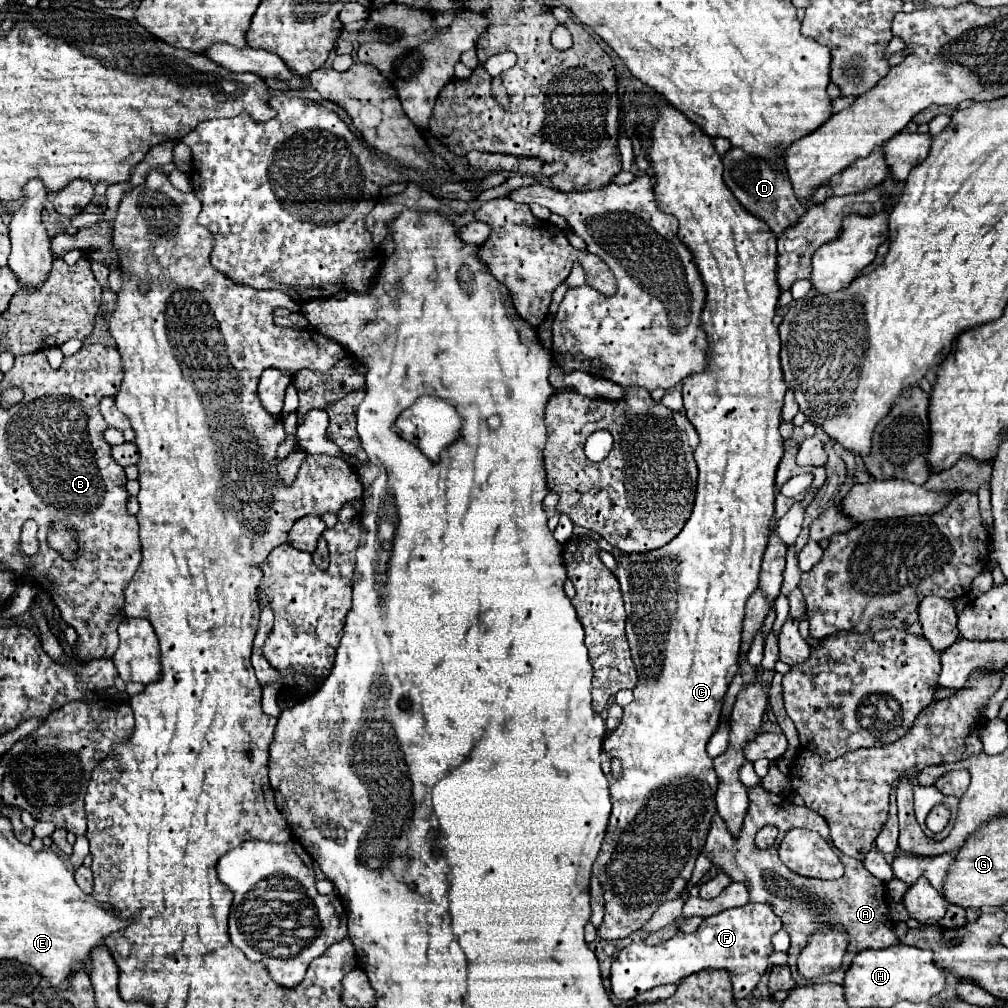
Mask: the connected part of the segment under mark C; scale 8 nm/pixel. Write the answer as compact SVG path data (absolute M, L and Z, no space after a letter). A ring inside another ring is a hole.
M661 104L659 106L659 120L653 126L653 146L651 146L651 154L649 154L651 166L655 168L657 174L657 186L655 186L655 200L659 210L663 210L665 214L673 214L679 220L679 238L683 240L683 244L687 244L687 248L691 248L697 268L701 272L701 278L705 282L707 288L707 306L703 310L703 328L707 332L707 340L709 340L709 364L705 372L699 374L691 374L683 380L683 402L685 402L685 412L689 422L695 426L695 430L699 432L699 446L695 450L695 462L699 468L699 482L697 482L697 496L695 496L695 508L691 512L691 518L685 522L683 530L679 532L679 536L675 536L675 540L671 540L669 544L665 544L663 548L655 548L655 552L639 552L639 554L627 554L627 556L617 556L617 568L613 570L613 574L619 580L621 586L621 594L625 600L625 612L627 612L627 640L631 646L631 656L639 674L639 682L633 690L633 702L627 704L623 708L623 718L621 724L611 732L609 738L603 740L603 756L601 756L601 766L603 772L609 780L609 790L611 790L611 802L613 802L613 812L609 818L609 826L607 826L607 834L605 834L605 842L601 846L601 852L593 864L593 874L597 878L601 878L601 886L605 892L605 918L603 924L597 928L599 938L603 940L619 940L619 938L627 938L629 934L633 934L635 930L639 930L657 910L657 906L661 906L667 900L675 900L687 886L693 866L695 866L695 858L701 854L703 844L705 844L705 836L713 818L713 796L717 792L717 774L713 770L713 760L707 756L705 746L709 742L709 732L715 732L719 726L719 716L721 716L721 706L723 706L723 698L725 692L733 680L733 676L739 670L739 646L741 646L741 626L743 626L743 616L745 616L745 602L747 598L757 590L759 586L759 570L761 570L761 560L763 560L763 552L767 546L767 538L769 538L769 522L773 516L773 500L775 500L775 472L779 466L779 460L783 456L783 438L779 434L779 424L781 424L781 406L783 406L783 396L787 392L785 380L783 380L783 372L781 372L781 364L779 364L779 332L777 326L773 324L773 316L775 316L775 308L777 308L777 300L779 300L779 284L777 284L777 248L775 248L775 240L777 236L771 232L771 228L767 228L767 224L763 224L763 220L759 220L757 216L751 216L751 212L747 212L731 194L731 190L725 186L723 182L723 164L719 154L713 148L711 138L707 138L707 134L693 124L685 114L681 114L679 110L675 110L671 104ZM617 758L621 762L623 774L617 780L611 774L611 760Z

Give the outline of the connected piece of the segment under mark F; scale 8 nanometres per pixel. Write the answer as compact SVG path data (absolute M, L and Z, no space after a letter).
M753 904L723 910L717 916L703 918L693 934L677 932L663 944L649 946L643 940L625 946L611 964L611 992L619 1000L633 1000L637 994L663 984L679 984L683 978L701 970L727 970L731 974L733 998L741 1000L751 994L761 976L769 970L771 938L781 930L781 920L767 904Z

